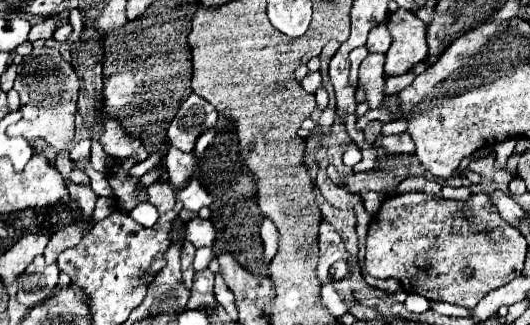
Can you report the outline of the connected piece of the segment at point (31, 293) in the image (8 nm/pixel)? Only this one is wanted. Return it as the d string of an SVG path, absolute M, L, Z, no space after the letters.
M39 255L27 269L23 275L17 277L17 301L23 303L25 307L35 307L37 303L45 301L55 285L57 285L57 277L59 277L59 269L57 263L47 265L43 255Z

